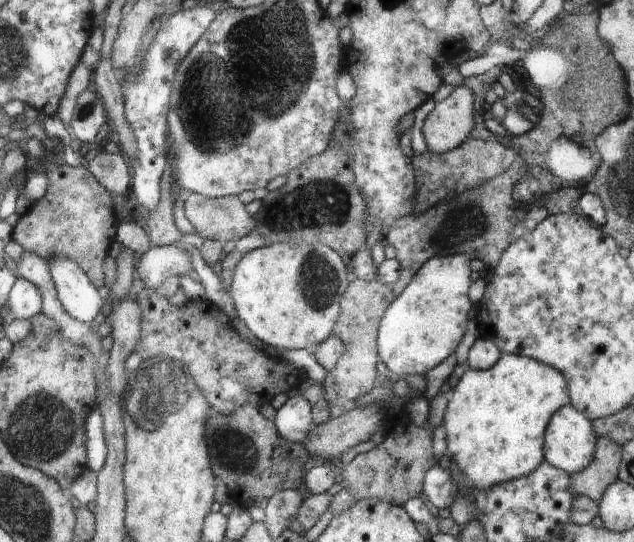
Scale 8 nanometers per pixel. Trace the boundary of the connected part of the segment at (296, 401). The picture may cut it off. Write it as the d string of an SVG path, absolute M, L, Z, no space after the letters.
M302 394L290 397L277 410L275 421L282 438L302 444L314 425L310 403Z

